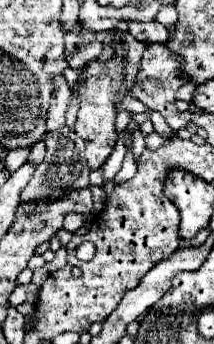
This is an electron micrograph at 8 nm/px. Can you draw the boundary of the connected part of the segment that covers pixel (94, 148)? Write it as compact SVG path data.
M117 42L115 44L115 56L109 62L89 62L83 68L83 82L79 82L79 100L81 100L81 110L77 114L77 122L75 122L75 132L85 140L87 152L87 164L91 170L97 170L105 164L105 160L109 158L109 154L113 152L113 146L117 142L117 128L115 128L115 96L123 86L123 44Z

